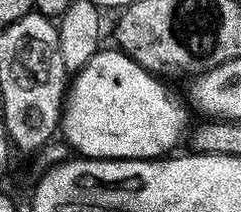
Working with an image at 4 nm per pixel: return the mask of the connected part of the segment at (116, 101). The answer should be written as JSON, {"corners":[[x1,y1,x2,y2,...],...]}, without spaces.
{"corners":[[102,48,98,50,95,56,91,56,91,60,87,60,87,64,83,69,76,71,72,75,71,81,68,83,65,105,61,111,60,133,62,135,65,133,66,140,77,149,76,153,83,158,160,158,176,151,173,149,176,148,177,141,180,138,182,141,186,137,187,127,190,125,189,114,185,111,186,103,184,101,181,103,179,99,172,98,169,95,168,88,161,82,164,81,158,75,150,74,148,70,144,70,135,59,128,58,123,51,116,48,110,48,110,50]]}

